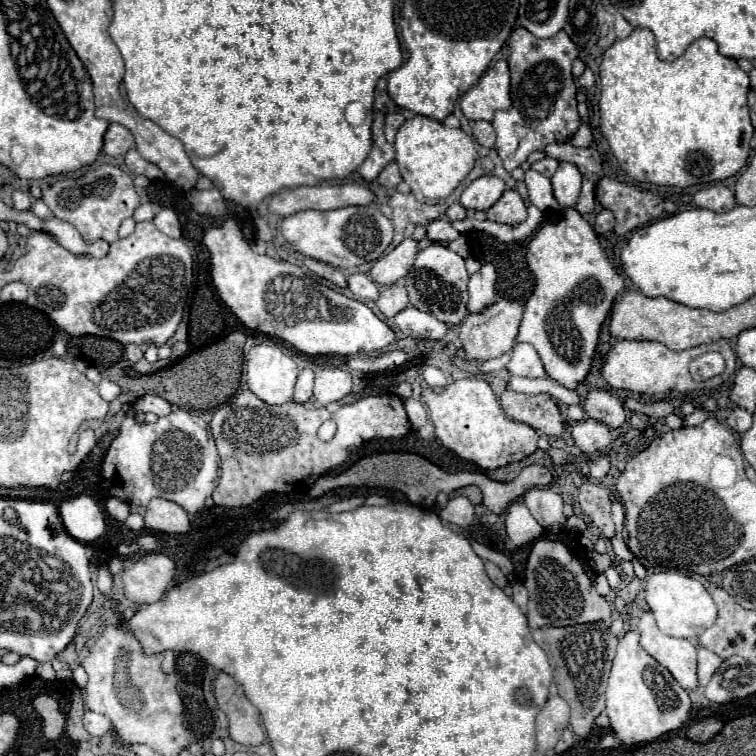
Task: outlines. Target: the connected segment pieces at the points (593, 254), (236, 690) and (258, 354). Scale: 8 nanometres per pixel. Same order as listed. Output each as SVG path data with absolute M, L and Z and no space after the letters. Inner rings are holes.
M568 209L558 223L546 223L534 233L528 245L526 261L532 273L536 275L536 287L524 307L524 317L516 343L526 341L534 345L548 377L566 389L576 389L592 369L592 359L596 353L602 323L606 321L616 295L624 291L624 279L614 271L612 263L606 259L606 253L592 225L576 209Z
M218 673L214 679L214 693L218 707L230 721L230 737L242 745L262 745L266 735L262 731L260 711L246 699L240 683L226 673Z
M262 343L262 345L252 347L244 359L244 369L242 369L248 389L268 405L282 405L282 403L292 401L298 373L300 373L298 357L282 343L274 343L274 345Z

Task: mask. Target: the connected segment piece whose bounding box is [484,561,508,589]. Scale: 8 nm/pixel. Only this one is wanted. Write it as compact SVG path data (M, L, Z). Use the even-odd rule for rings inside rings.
M484 561L484 567L486 567L486 573L488 573L488 577L498 585L498 587L508 587L508 581L506 581L506 577L504 577L504 573L494 565L494 563L490 563L490 561Z

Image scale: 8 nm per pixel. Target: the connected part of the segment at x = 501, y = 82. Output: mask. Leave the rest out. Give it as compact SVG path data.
M506 61L492 63L486 75L460 99L460 109L470 121L492 121L496 111L510 105L510 71Z

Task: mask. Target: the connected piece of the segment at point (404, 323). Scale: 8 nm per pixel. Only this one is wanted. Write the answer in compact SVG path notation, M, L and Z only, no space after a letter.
M406 307L402 309L396 317L394 323L398 329L412 339L442 339L448 333L448 325L438 321L434 315L418 311L416 307Z

